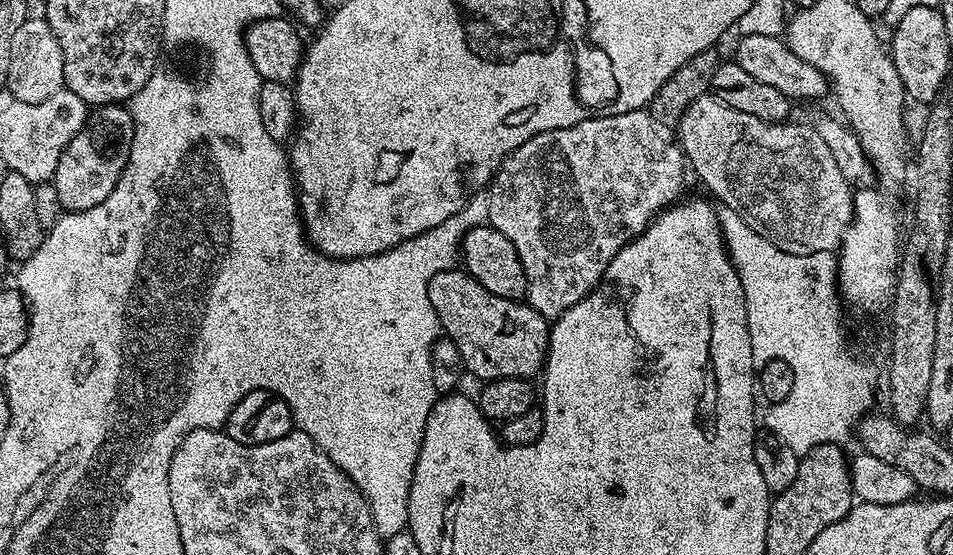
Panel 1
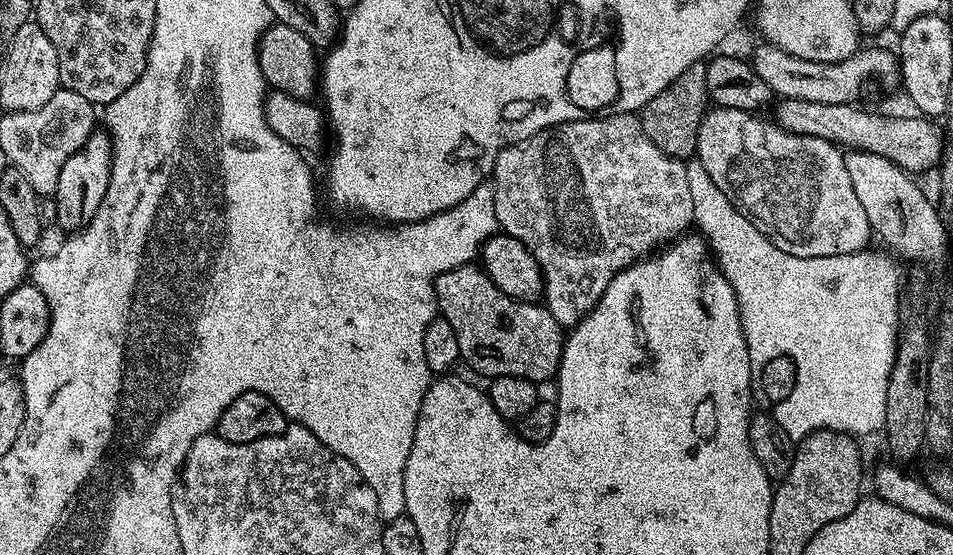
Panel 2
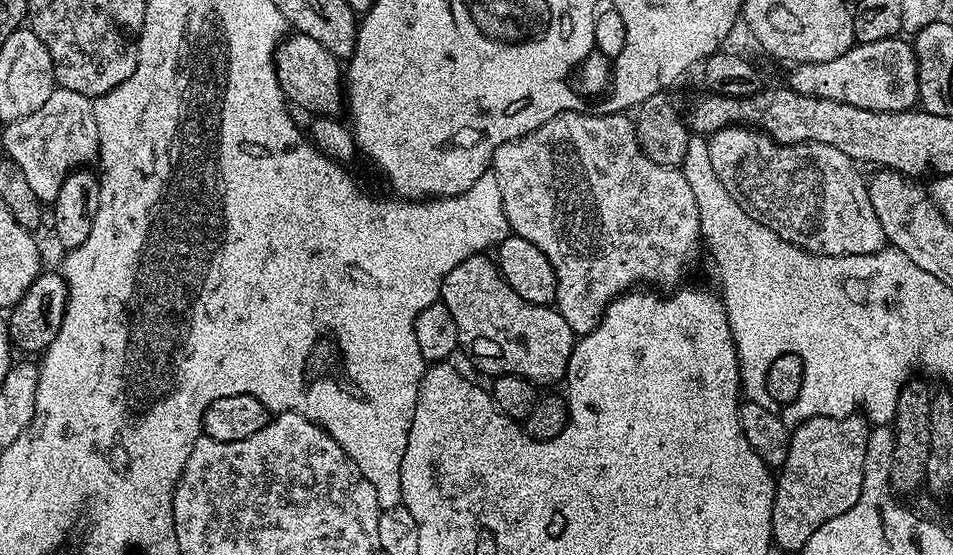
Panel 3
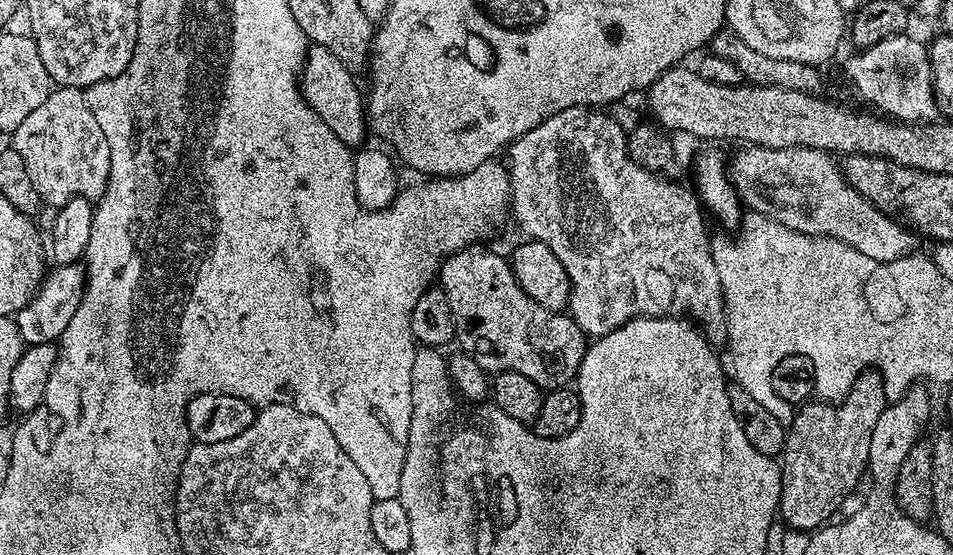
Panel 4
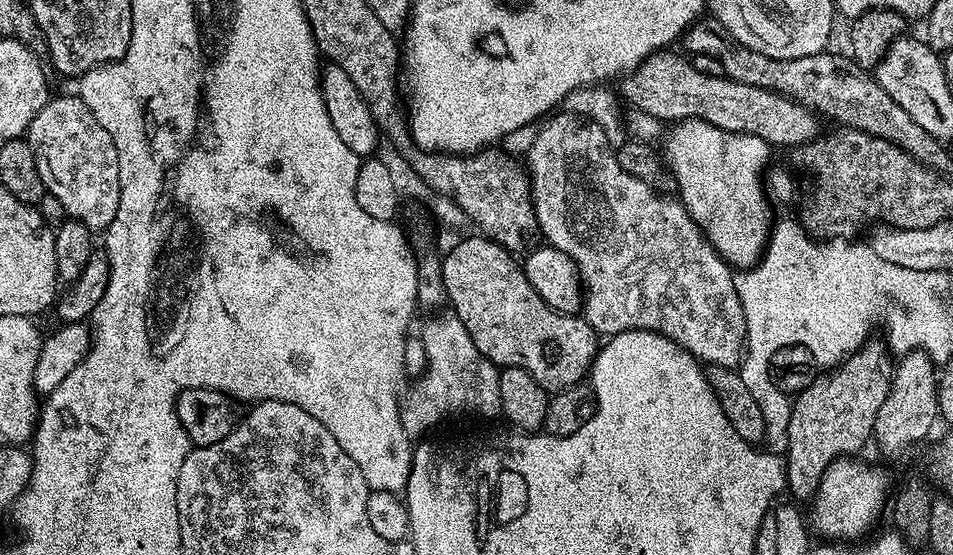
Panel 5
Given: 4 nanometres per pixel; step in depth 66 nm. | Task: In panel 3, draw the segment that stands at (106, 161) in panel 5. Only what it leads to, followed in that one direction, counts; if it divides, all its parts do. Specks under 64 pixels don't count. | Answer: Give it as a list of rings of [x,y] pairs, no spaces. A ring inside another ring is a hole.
[[[57,87],[50,98],[46,98],[42,110],[11,121],[5,128],[8,128],[4,132],[7,159],[18,162],[22,174],[26,174],[30,187],[42,202],[55,202],[67,176],[91,165],[88,163],[100,155],[98,122],[94,118],[92,100],[72,90]]]

